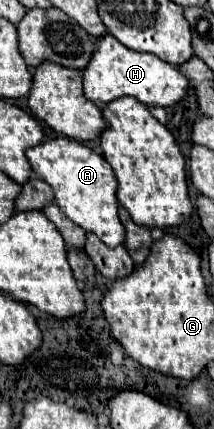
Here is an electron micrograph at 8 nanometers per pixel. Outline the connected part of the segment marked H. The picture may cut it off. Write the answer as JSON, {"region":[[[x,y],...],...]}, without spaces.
{"region":[[[105,35],[97,39],[97,49],[83,71],[83,87],[87,93],[87,99],[93,103],[107,105],[119,97],[135,97],[143,105],[159,105],[159,107],[171,107],[187,97],[189,91],[189,79],[169,63],[163,63],[157,55],[151,53],[137,53],[127,47],[123,47],[113,35]]]}

